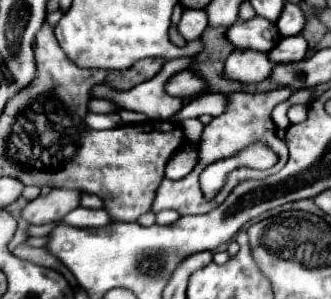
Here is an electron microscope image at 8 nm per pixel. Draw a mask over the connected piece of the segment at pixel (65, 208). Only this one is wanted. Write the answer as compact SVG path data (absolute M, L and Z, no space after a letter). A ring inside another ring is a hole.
M54 188L44 196L38 196L36 200L28 202L22 210L22 218L28 224L50 224L60 222L68 212L80 206L80 192L78 190L66 190L66 188Z

